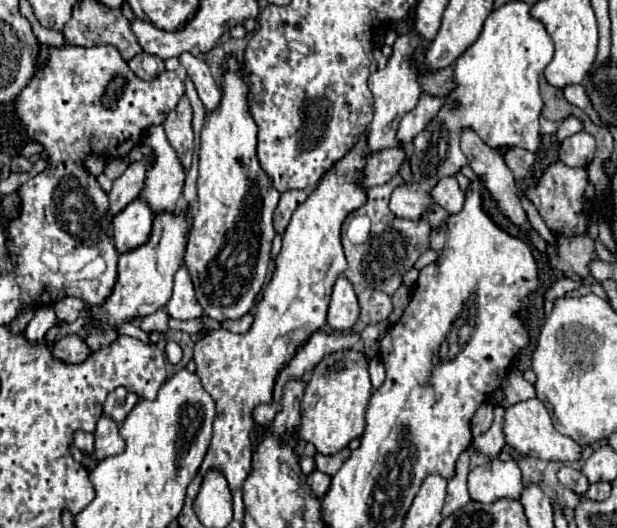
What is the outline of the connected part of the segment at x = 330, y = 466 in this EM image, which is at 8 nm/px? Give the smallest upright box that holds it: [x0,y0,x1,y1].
[316,448,350,476]

